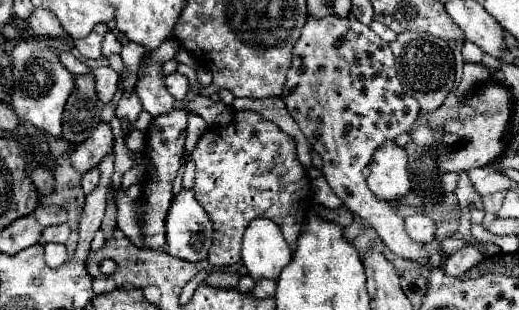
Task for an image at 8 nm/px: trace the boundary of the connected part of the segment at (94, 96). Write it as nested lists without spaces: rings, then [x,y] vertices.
[[[92,74],[76,76],[76,88],[70,94],[64,118],[62,118],[62,136],[66,142],[84,142],[88,134],[100,124],[104,102],[98,98],[96,80]]]

